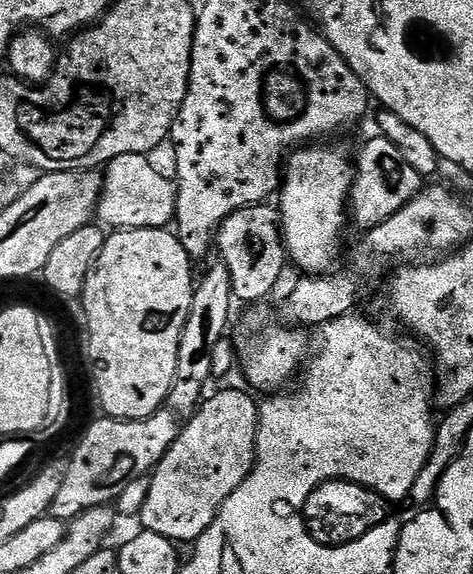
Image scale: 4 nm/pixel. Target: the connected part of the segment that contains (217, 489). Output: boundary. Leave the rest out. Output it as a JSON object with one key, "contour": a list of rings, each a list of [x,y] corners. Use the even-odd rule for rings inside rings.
{"contour":[[[225,389],[222,393],[206,396],[198,410],[184,422],[175,443],[151,474],[151,491],[139,515],[140,528],[146,533],[163,535],[168,541],[191,540],[194,543],[211,527],[217,512],[226,499],[248,479],[257,458],[257,428],[259,405],[241,389]]]}

